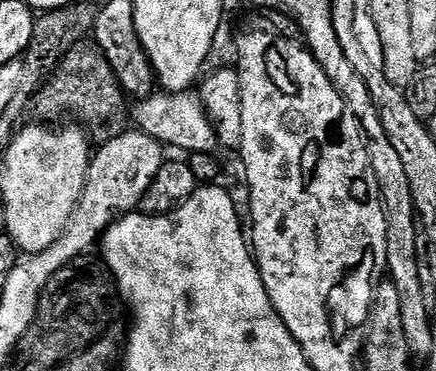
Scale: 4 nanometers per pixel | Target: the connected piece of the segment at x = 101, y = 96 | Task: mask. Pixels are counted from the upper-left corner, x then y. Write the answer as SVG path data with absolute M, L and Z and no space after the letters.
M92 38L78 41L65 54L53 74L27 99L23 117L34 124L50 124L68 112L76 112L83 118L81 121L89 137L100 146L125 131L130 124L127 95L102 49Z

